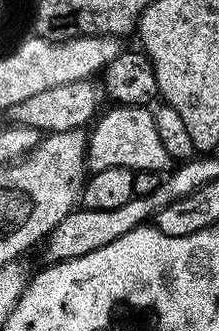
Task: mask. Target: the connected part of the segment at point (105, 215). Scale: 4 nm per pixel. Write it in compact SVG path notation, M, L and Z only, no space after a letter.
M136 195L127 204L121 205L121 209L89 209L80 206L61 220L51 230L45 240L47 247L48 264L64 263L77 257L85 257L85 253L93 253L93 249L105 249L117 237L125 237L133 229L150 224L157 214L157 199L155 195L141 197Z

